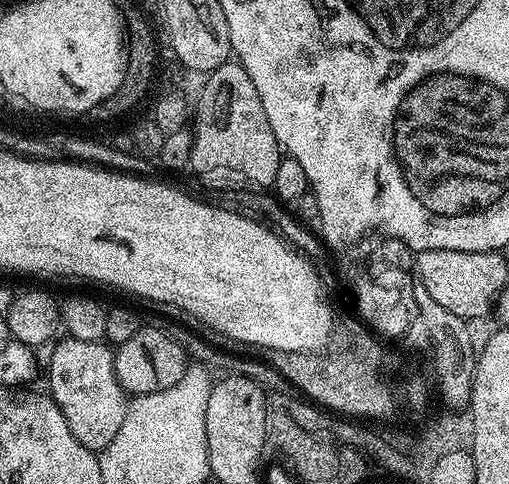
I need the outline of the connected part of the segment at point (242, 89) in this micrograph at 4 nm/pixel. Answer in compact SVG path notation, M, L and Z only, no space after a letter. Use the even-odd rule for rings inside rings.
M238 61L223 63L217 71L207 76L204 88L200 91L196 103L194 99L194 118L190 123L192 132L191 170L212 171L221 167L224 171L237 171L244 179L249 179L256 189L271 189L274 176L282 158L280 142L274 137L274 129L270 129L270 121L266 121L266 109L262 109L262 101L258 97L258 89L254 89L254 81L250 81L250 73Z

